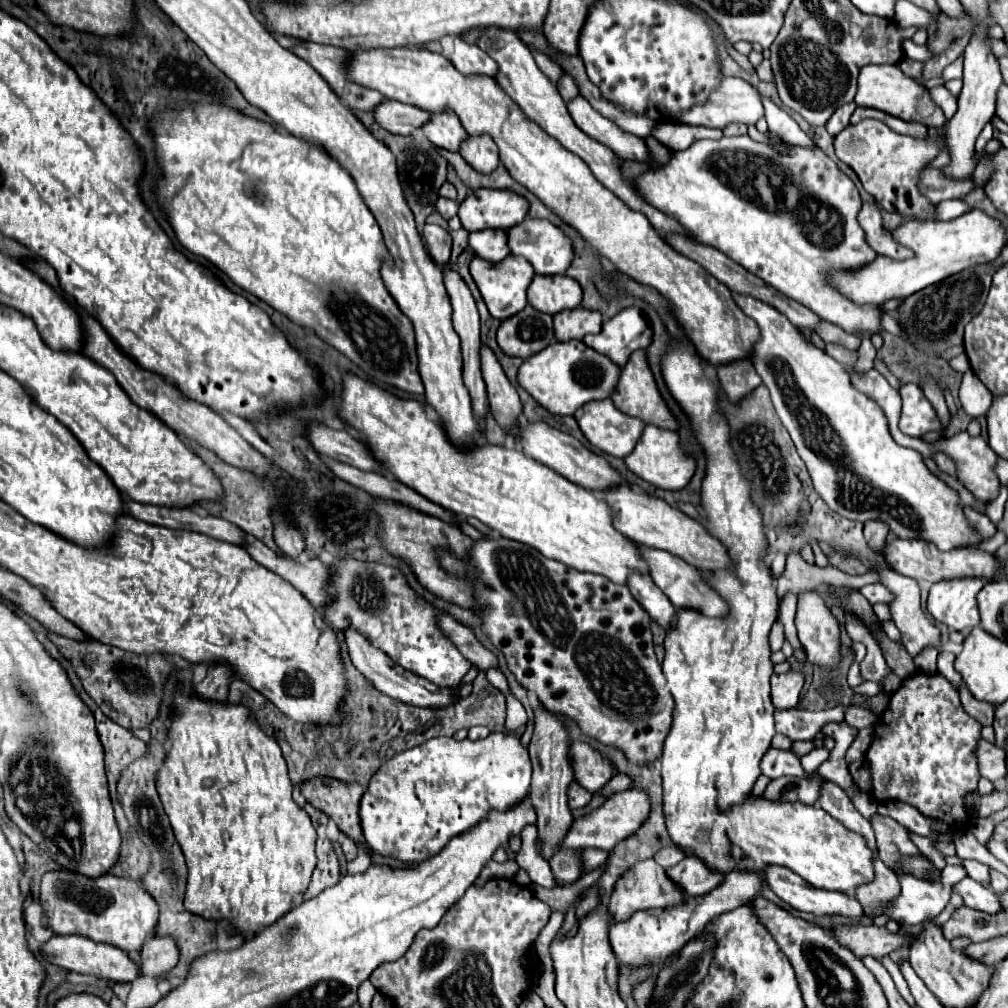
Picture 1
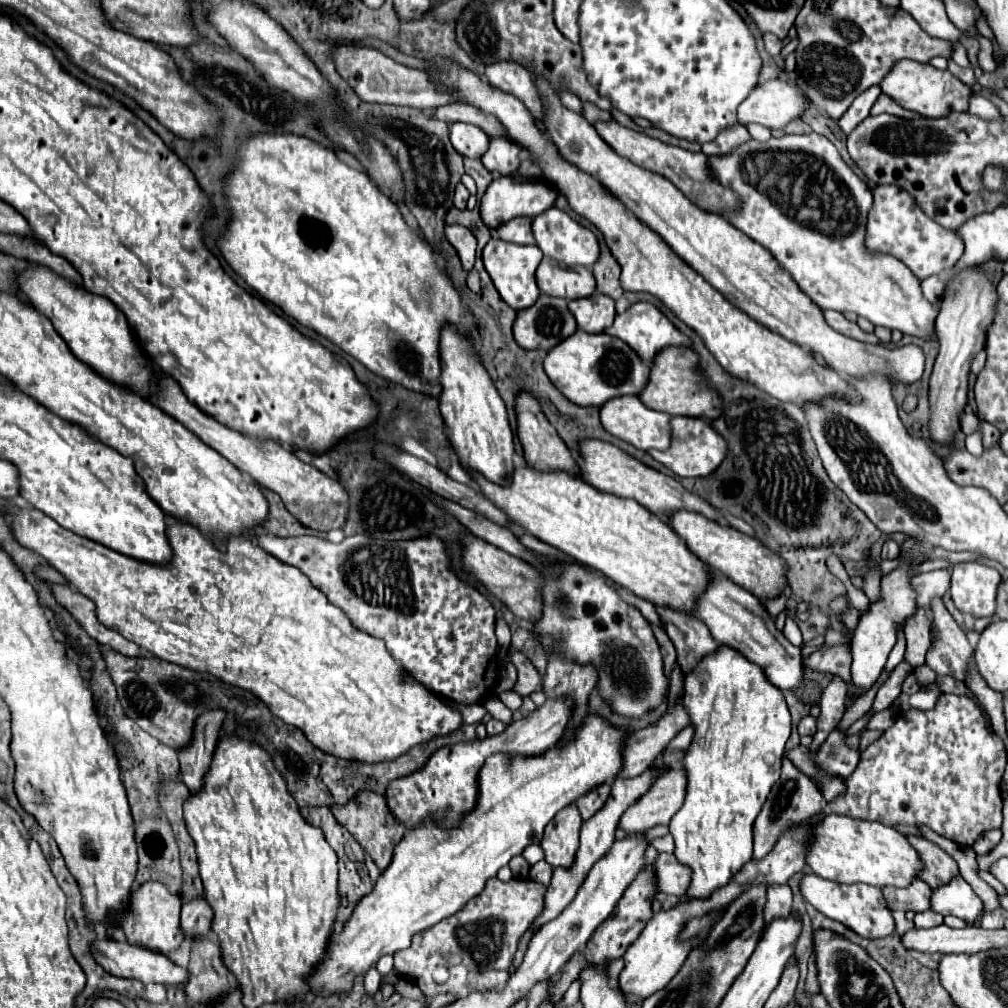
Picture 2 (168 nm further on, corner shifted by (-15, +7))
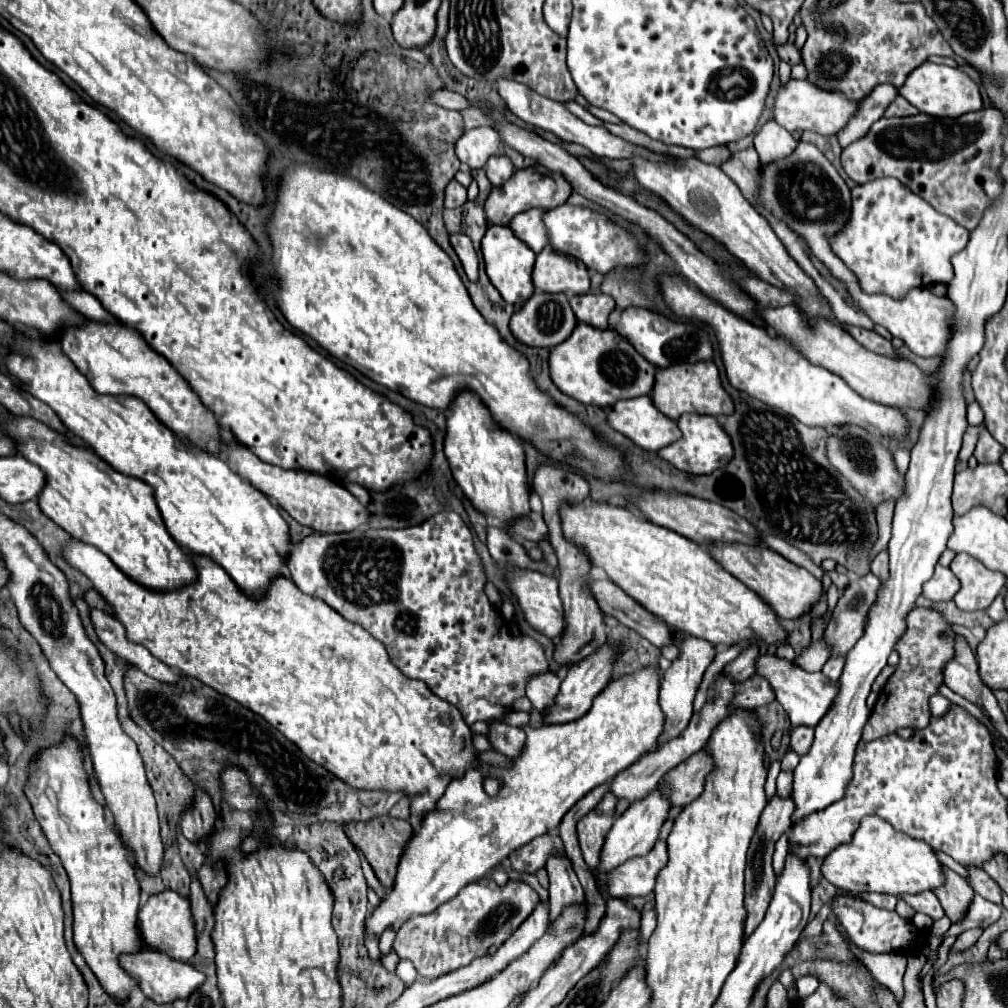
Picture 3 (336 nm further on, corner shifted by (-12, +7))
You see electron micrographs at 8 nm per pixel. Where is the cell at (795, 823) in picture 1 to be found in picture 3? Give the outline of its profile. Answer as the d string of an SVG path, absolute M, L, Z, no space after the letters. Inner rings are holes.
M866 816L852 842L838 846L824 858L822 874L844 892L884 892L892 896L920 894L944 884L944 866L936 852L924 840L898 832L876 816Z

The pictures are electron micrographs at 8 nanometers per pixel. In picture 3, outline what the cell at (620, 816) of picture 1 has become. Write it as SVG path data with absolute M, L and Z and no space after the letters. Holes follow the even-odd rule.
M705 746L705 750L700 750L700 752L692 754L688 760L684 760L674 770L670 770L666 774L666 778L664 778L664 794L670 800L670 804L672 806L686 806L686 804L690 804L704 790L704 780L706 780L706 776L712 770L714 770L714 760L708 754L707 746Z

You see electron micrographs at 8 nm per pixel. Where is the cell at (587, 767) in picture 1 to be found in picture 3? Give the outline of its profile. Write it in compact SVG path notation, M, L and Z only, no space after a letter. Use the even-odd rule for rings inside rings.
M686 636L684 642L680 644L680 658L666 668L664 680L660 686L660 706L662 706L662 712L666 716L666 724L664 724L664 732L660 736L658 746L676 738L688 726L688 722L692 718L692 704L694 704L696 690L702 682L704 670L714 660L714 654L716 654L716 650L710 642L704 642L704 640L694 638L694 636Z

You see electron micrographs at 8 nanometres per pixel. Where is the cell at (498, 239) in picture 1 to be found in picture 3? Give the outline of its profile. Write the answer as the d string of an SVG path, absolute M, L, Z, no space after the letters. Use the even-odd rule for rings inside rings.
M532 208L528 212L522 212L518 214L516 218L512 218L510 222L510 228L514 230L514 234L526 242L536 254L548 246L548 234L546 234L546 226L544 226L544 214L546 210L538 210L538 208Z

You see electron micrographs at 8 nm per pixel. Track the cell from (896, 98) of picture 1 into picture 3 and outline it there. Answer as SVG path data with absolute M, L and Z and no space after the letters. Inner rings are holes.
M924 62L916 72L912 72L906 78L904 86L898 90L900 90L900 96L904 96L912 106L916 106L920 112L932 114L932 116L952 118L952 116L966 114L968 110L982 108L982 96L980 96L978 84L968 74L964 74L960 68Z

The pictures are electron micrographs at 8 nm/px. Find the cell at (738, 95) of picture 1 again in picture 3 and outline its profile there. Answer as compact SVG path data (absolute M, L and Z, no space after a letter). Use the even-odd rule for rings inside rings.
M790 80L786 86L780 88L780 94L774 106L774 120L780 126L784 126L788 132L812 130L822 136L832 136L832 134L838 134L848 124L848 120L856 116L858 108L860 108L860 102L850 100L846 94L820 90L816 84L808 80Z

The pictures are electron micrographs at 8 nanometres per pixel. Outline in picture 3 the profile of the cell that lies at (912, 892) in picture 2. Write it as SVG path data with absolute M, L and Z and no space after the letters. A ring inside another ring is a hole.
M922 892L922 894L906 894L902 896L916 912L922 912L922 914L928 914L932 920L940 920L944 916L944 910L936 898L934 892Z

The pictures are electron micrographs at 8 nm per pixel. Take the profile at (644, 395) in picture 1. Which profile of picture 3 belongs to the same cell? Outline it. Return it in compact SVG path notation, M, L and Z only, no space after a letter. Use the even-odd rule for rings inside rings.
M712 360L696 362L696 364L678 364L678 366L658 370L656 372L656 386L650 396L652 396L654 406L672 420L678 420L686 412L710 414L710 416L726 414L728 416L734 410L734 402L728 396L728 392L722 388L718 368Z

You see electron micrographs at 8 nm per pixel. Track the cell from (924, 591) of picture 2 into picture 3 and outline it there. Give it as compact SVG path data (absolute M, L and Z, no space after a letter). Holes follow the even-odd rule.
M938 564L936 570L934 570L934 576L924 584L922 594L924 594L928 600L932 600L932 602L952 600L954 594L958 592L958 588L960 588L960 582L958 582L958 578L952 574L952 570Z

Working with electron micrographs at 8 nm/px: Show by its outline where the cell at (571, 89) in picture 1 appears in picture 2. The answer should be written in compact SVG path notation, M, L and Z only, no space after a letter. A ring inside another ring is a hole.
M583 102L583 116L589 120L589 124L595 124L597 120L611 120L609 112L599 110L595 104L591 102Z

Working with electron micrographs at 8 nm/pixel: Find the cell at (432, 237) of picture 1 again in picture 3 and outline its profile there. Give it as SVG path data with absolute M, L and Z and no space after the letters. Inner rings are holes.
M454 234L454 236L450 236L450 242L452 242L470 282L478 282L478 256L476 256L476 250L474 250L470 238L466 234Z

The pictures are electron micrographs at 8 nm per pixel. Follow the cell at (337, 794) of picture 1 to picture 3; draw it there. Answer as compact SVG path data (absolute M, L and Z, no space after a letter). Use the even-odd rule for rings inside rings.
M390 816L384 818L376 818L374 822L354 822L354 824L344 824L344 830L350 838L350 842L354 842L366 856L366 860L370 862L370 866L374 868L378 880L386 886L392 888L392 882L396 878L396 866L400 860L400 854L404 854L404 846L408 844L410 836L412 836L412 826L408 820L394 820Z

